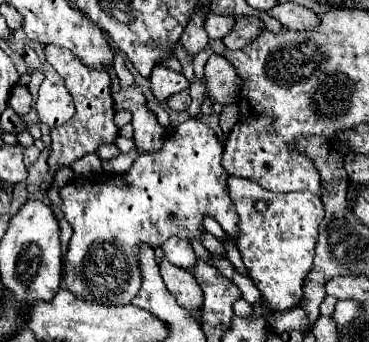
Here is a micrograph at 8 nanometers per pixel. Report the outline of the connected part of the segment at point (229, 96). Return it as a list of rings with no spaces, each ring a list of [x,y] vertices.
[[[211,55],[205,65],[205,79],[209,95],[215,103],[237,103],[239,101],[239,75],[231,63],[221,55]]]

